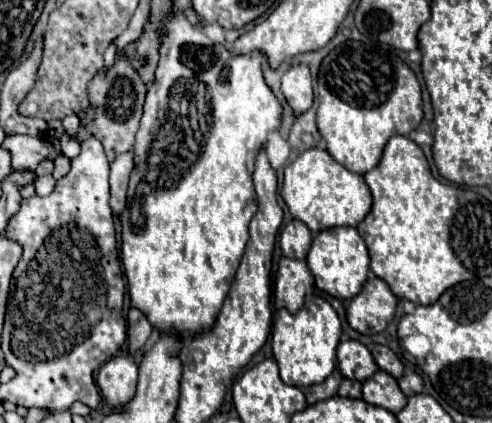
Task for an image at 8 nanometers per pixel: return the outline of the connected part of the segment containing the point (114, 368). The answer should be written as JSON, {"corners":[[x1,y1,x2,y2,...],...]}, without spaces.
{"corners":[[116,355,110,361,106,361,100,367,96,379,98,389,110,407,128,403,128,399,132,399,132,395,136,393,136,381,138,381,138,365,126,355]]}

